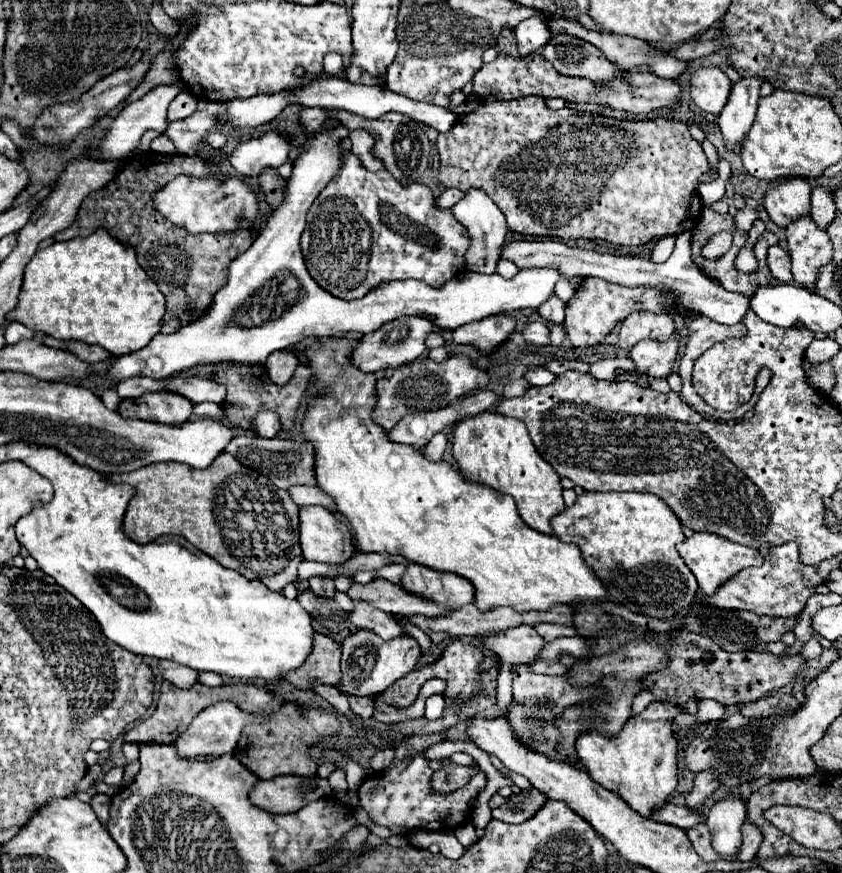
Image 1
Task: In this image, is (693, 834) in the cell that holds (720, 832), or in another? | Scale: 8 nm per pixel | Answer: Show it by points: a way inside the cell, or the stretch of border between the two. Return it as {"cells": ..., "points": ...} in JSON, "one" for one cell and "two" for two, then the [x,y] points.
{"cells":"two","points":[[705,823],[707,824],[707,827],[709,828],[711,834],[711,845],[715,848],[715,851],[720,855],[720,858]]}

